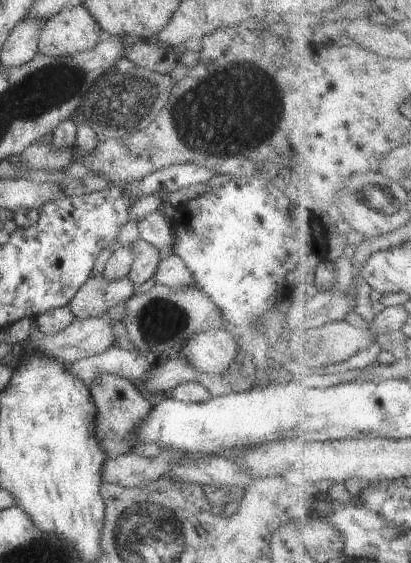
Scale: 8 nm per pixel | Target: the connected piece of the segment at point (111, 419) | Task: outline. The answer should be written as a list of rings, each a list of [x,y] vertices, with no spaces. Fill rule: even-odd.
[[[109,373],[100,374],[89,385],[98,413],[96,416],[96,437],[107,457],[135,451],[137,444],[134,434],[144,416],[152,411],[156,400],[141,392],[139,384],[125,377]]]

